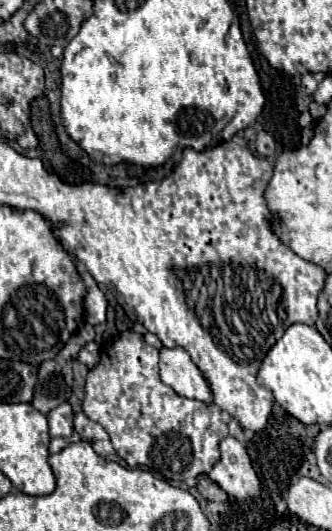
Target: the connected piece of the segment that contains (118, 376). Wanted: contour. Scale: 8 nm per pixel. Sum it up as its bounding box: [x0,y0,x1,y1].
[84,331,228,483]

